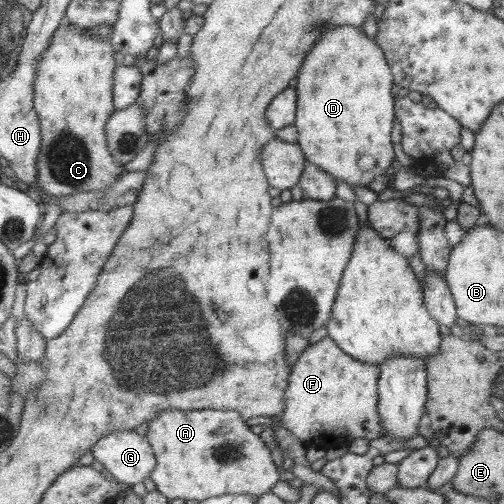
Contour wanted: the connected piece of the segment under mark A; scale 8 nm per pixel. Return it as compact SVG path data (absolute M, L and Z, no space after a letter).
M163 410L148 422L145 437L152 443L157 466L150 478L168 499L202 501L227 494L260 497L279 480L263 442L233 410Z

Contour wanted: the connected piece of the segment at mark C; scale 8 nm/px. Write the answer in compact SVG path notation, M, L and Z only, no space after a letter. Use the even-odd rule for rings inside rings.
M66 21L55 31L48 49L40 56L34 98L43 137L39 154L39 183L49 196L61 198L81 192L103 192L121 175L127 174L123 172L123 163L115 161L111 155L107 139L108 120L117 111L114 105L114 84L118 67L115 52L112 41L88 35L81 27Z

